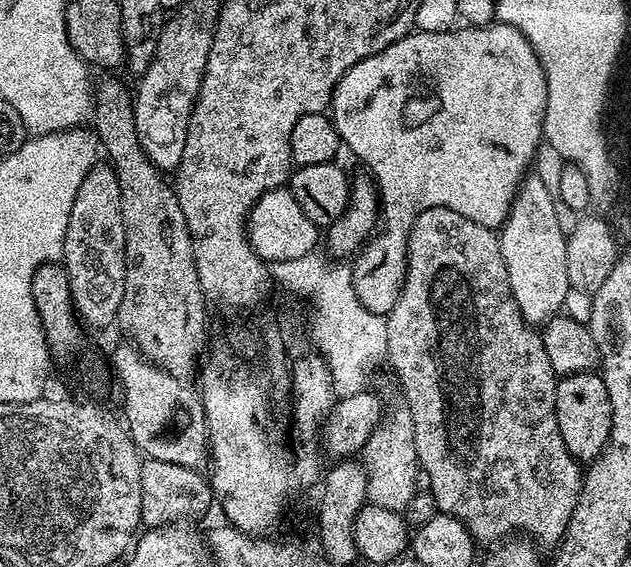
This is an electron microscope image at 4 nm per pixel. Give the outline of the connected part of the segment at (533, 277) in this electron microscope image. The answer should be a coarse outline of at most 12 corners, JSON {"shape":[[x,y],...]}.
{"shape":[[528,176],[498,231],[535,328],[572,289],[552,187]]}

